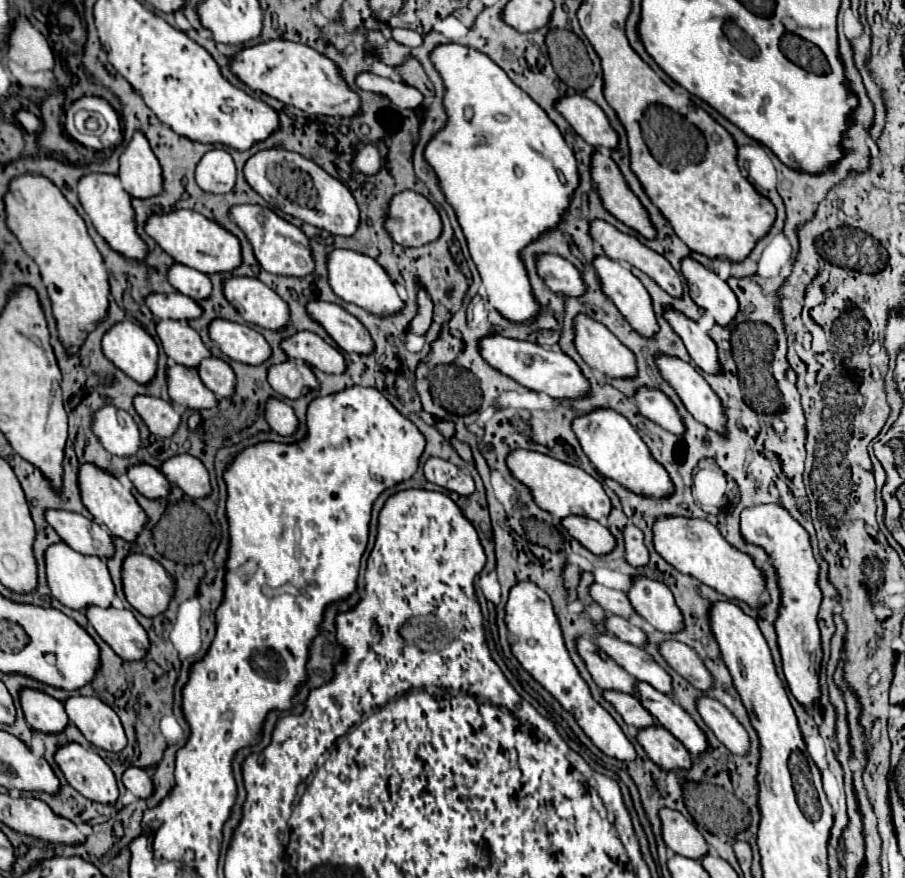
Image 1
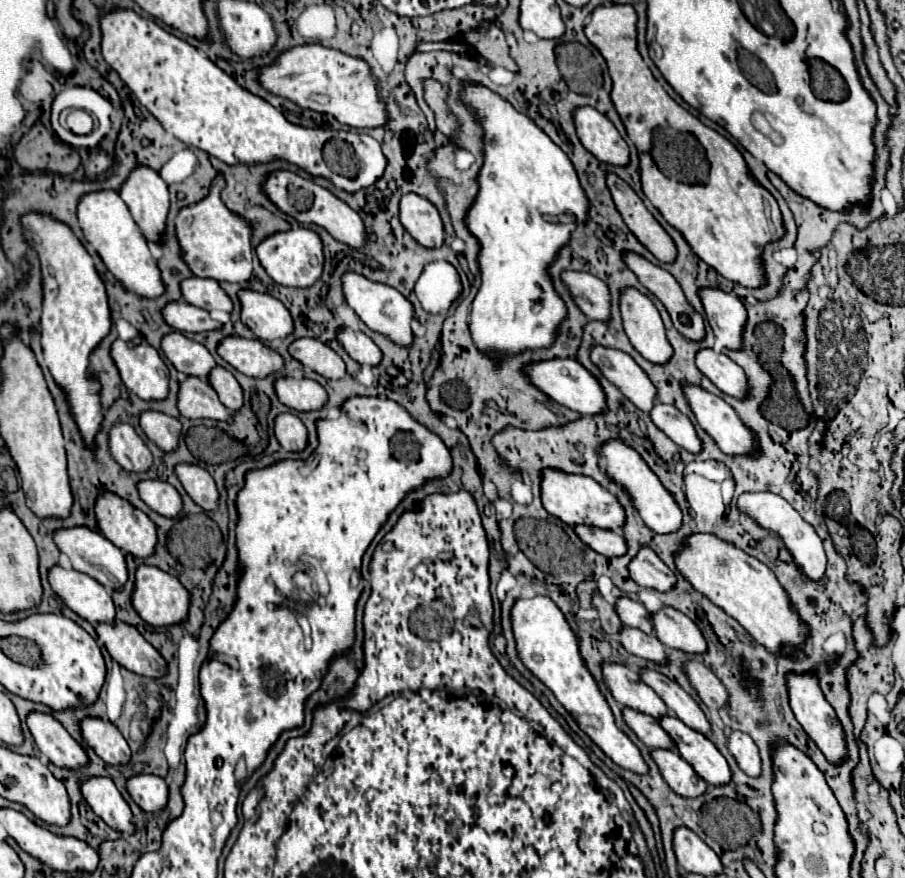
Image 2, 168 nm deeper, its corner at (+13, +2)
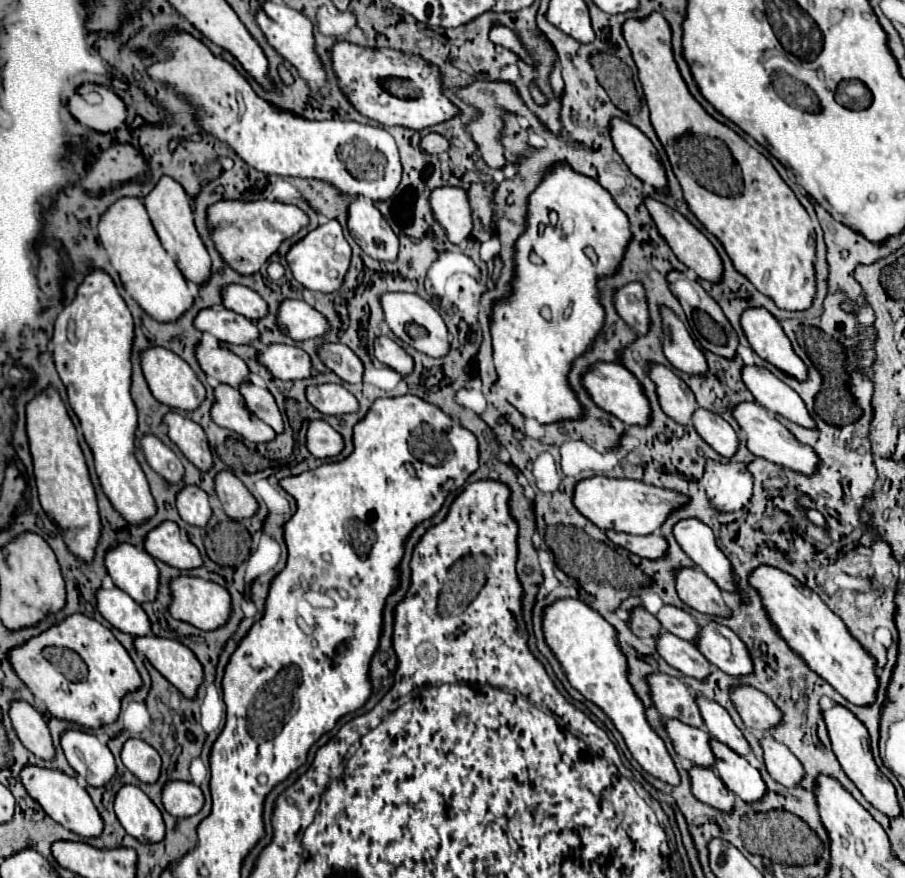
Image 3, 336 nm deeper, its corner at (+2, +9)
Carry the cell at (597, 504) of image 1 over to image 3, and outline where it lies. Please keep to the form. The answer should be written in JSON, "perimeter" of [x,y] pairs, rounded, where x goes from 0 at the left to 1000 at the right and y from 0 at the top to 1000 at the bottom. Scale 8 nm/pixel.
{"perimeter":[[[655,542],[655,544],[642,547],[638,551],[633,574],[638,576],[638,581],[644,588],[649,588],[664,604],[680,604],[680,606],[715,610],[715,608],[722,608],[724,604],[728,604],[735,597],[739,585],[744,585],[746,581],[761,574],[761,567],[746,558],[726,556],[726,554],[706,549],[706,547]]]}

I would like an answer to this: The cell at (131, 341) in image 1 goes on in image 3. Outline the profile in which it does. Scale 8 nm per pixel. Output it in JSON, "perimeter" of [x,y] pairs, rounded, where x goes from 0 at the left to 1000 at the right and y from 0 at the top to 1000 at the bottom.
{"perimeter":[[[165,396],[165,399],[160,399],[158,405],[156,405],[156,417],[158,417],[160,433],[165,437],[165,444],[169,446],[169,451],[178,460],[182,460],[187,465],[213,469],[222,462],[222,458],[229,451],[224,435],[218,431],[218,426],[211,421],[211,417],[185,396]]]}

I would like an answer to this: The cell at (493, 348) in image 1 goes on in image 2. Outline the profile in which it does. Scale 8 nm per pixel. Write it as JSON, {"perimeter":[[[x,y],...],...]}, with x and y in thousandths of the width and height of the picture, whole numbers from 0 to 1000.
{"perimeter":[[[603,409],[603,411],[586,411],[579,416],[579,425],[583,425],[583,432],[588,438],[592,438],[603,452],[610,452],[610,457],[645,473],[659,473],[670,464],[667,445],[663,436],[636,411],[636,409]]]}

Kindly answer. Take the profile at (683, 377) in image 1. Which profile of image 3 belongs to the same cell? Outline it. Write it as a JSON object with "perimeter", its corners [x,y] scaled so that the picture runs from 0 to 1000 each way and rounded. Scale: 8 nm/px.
{"perimeter":[[[821,458],[817,462],[812,462],[810,467],[810,474],[812,478],[817,481],[819,490],[825,494],[825,508],[828,513],[834,517],[834,519],[841,519],[841,522],[848,522],[850,526],[856,526],[861,531],[867,531],[876,538],[883,538],[887,542],[898,542],[907,526],[905,526],[905,519],[901,517],[901,513],[896,513],[894,508],[885,506],[852,469],[848,469],[843,462],[834,460],[834,458]]]}

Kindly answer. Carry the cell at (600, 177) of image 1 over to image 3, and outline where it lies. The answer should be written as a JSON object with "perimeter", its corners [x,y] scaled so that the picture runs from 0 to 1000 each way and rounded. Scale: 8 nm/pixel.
{"perimeter":[[[715,226],[713,228],[715,232],[715,239],[719,244],[719,248],[724,251],[730,269],[737,273],[737,278],[741,280],[741,285],[746,287],[746,292],[761,305],[766,308],[772,317],[781,319],[781,321],[794,321],[794,317],[799,317],[799,298],[797,298],[797,292],[794,287],[790,285],[790,280],[779,271],[777,264],[772,264],[759,248],[755,248],[748,239],[726,230],[726,228],[719,228]]]}

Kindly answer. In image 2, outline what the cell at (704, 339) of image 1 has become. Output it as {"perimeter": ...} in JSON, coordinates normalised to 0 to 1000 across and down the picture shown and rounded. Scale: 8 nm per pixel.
{"perimeter":[[[773,397],[767,407],[769,418],[798,445],[811,452],[822,452],[824,441],[824,427],[822,423],[804,409],[800,402],[793,402],[789,397]]]}

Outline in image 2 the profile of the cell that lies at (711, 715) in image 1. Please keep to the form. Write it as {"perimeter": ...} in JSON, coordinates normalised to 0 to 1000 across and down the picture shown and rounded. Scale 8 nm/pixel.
{"perimeter":[[[809,833],[807,837],[802,837],[802,851],[824,883],[829,883],[829,885],[840,883],[838,851],[833,849],[833,844],[824,835]]]}

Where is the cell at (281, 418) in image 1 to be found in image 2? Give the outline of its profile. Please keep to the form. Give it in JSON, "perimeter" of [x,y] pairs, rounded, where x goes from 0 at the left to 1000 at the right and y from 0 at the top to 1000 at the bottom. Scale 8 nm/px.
{"perimeter":[[[309,470],[303,477],[303,495],[316,514],[334,514],[340,500],[336,482],[323,470]]]}

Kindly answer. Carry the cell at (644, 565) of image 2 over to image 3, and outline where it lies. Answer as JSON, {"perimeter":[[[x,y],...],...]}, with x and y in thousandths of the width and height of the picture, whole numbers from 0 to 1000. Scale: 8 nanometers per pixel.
{"perimeter":[[[755,647],[748,651],[748,677],[770,697],[794,704],[808,702],[808,692],[801,688],[794,667],[770,647]]]}

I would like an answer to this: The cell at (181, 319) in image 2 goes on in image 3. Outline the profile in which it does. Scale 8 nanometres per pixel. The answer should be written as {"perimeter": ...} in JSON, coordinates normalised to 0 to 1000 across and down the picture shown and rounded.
{"perimeter":[[[246,349],[222,353],[220,360],[215,362],[215,371],[222,378],[231,378],[242,390],[251,390],[251,392],[280,392],[288,385],[280,367]]]}

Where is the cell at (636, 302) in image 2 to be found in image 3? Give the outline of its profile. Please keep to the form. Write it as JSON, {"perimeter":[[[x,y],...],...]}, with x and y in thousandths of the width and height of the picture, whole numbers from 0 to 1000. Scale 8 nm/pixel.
{"perimeter":[[[730,351],[730,358],[733,358],[733,369],[739,374],[739,378],[744,383],[741,390],[733,390],[733,401],[735,401],[737,410],[752,424],[781,426],[781,421],[783,421],[781,408],[779,408],[777,399],[772,399],[768,394],[757,369],[737,351]]]}

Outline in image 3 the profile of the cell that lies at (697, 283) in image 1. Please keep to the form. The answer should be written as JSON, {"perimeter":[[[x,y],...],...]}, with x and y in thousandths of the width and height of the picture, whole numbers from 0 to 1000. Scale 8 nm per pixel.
{"perimeter":[[[828,351],[819,360],[819,371],[830,396],[843,410],[883,435],[892,433],[894,421],[890,412],[878,403],[874,387],[865,380],[865,374],[854,358],[850,358],[845,351]]]}

